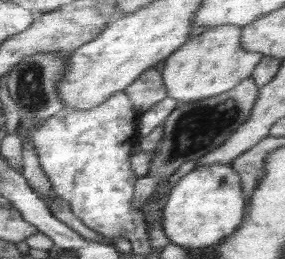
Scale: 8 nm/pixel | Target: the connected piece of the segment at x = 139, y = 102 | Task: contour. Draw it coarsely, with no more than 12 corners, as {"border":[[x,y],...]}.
{"border":[[153,66],[123,90],[145,114],[167,97],[167,87]]}

